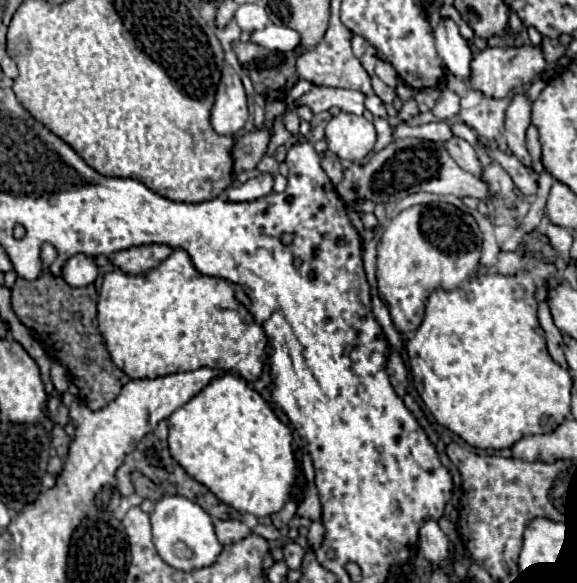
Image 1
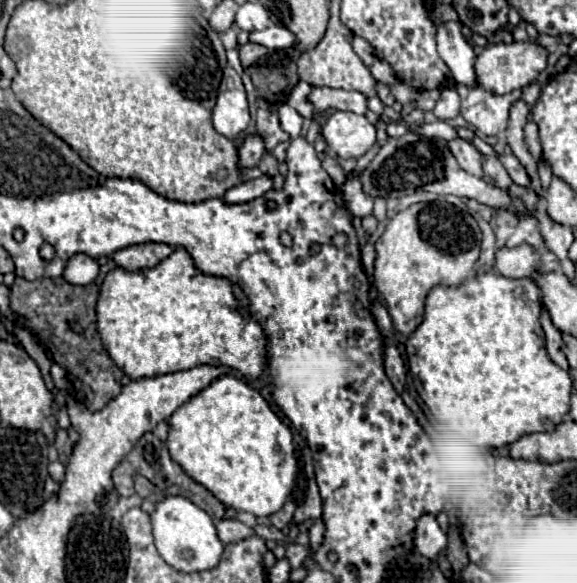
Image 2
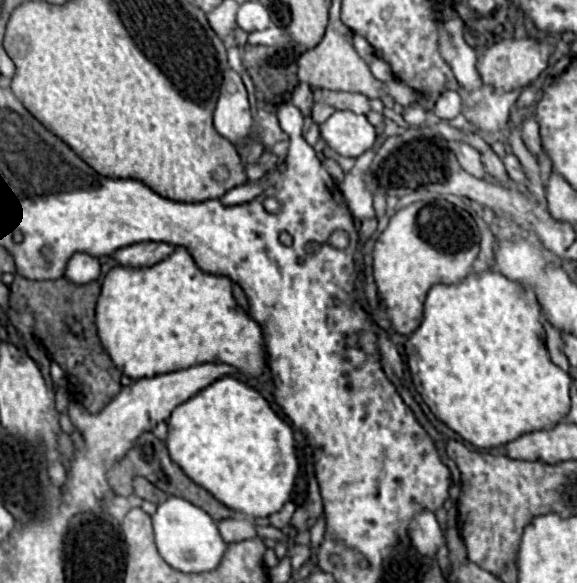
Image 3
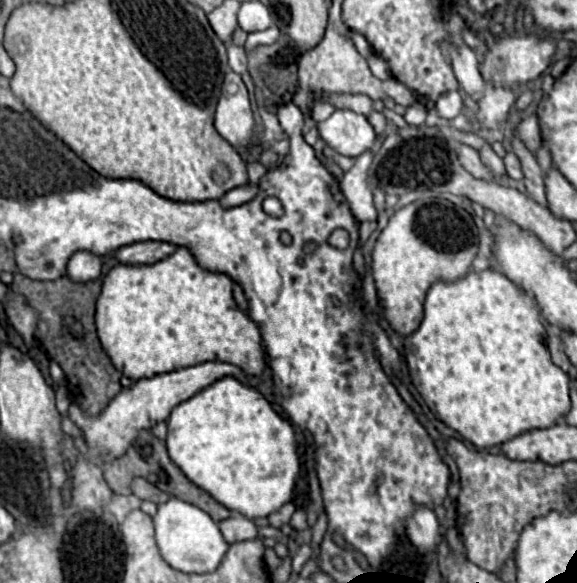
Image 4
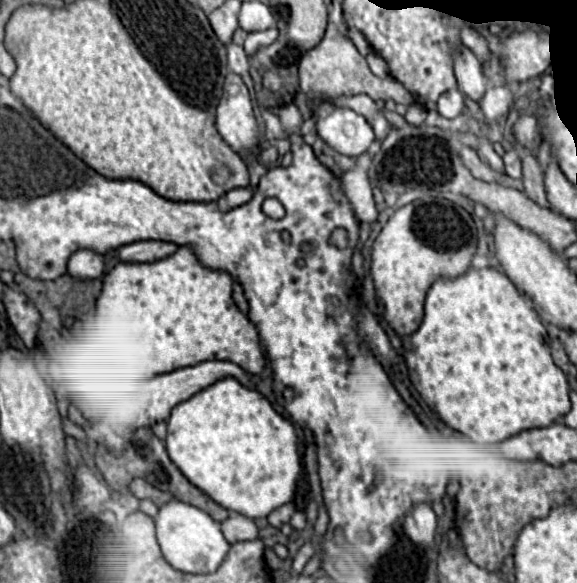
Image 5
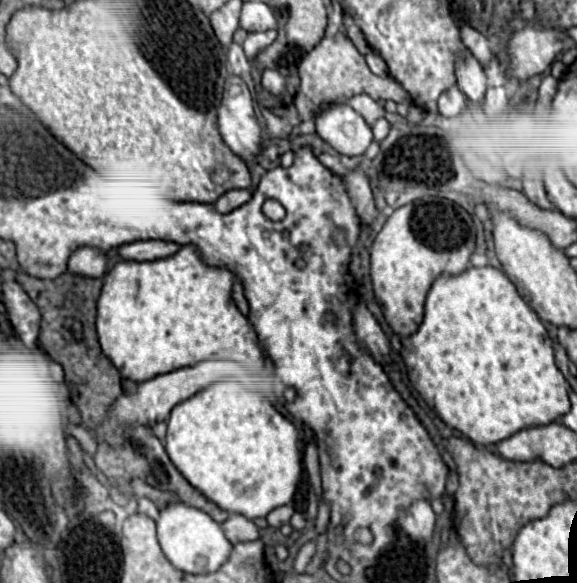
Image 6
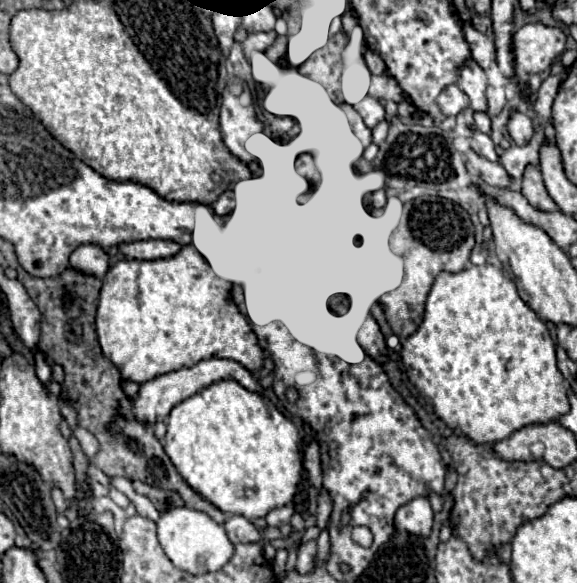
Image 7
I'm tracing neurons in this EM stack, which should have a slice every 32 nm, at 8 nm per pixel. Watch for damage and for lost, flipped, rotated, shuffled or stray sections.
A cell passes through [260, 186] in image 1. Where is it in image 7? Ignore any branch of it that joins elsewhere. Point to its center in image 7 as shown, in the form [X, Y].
[228, 201]

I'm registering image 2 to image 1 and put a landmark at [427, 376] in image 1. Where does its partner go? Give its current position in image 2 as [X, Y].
[427, 376]

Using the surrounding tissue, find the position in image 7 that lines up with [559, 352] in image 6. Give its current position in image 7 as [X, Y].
[559, 352]

